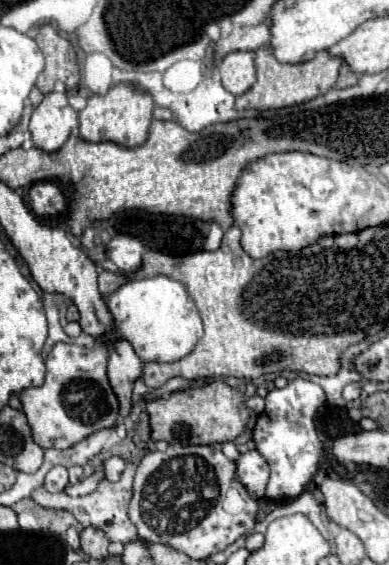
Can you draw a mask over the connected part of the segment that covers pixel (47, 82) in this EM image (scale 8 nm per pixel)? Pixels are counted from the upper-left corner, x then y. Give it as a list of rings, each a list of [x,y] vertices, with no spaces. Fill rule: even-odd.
[[[51,24],[41,26],[35,40],[45,54],[45,68],[37,78],[37,88],[43,94],[51,92],[55,82],[65,82],[67,88],[75,88],[81,76],[73,44]]]

